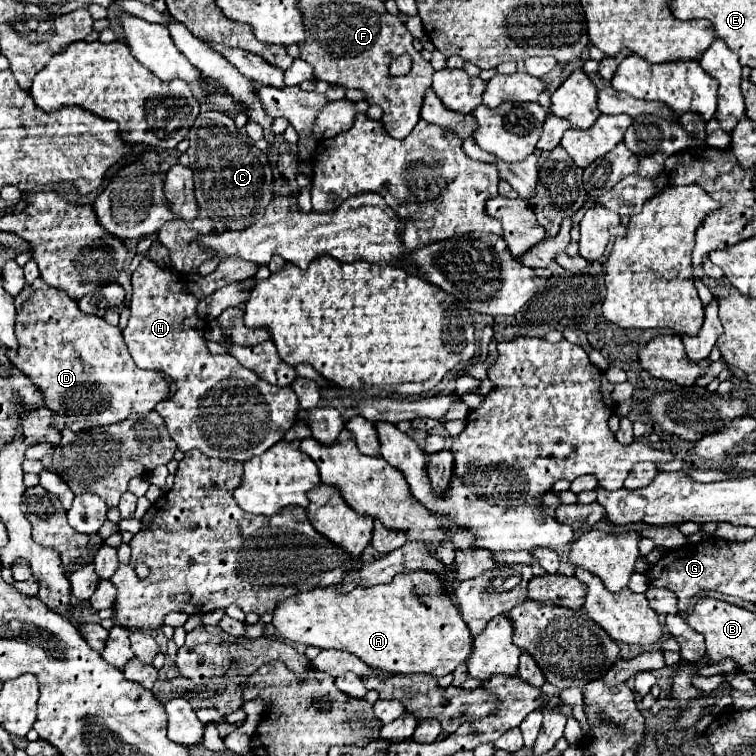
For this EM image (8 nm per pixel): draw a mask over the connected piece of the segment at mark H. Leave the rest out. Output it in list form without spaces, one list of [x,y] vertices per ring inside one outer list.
[[[141,259],[133,277],[133,299],[131,299],[131,317],[129,325],[123,331],[125,343],[137,367],[157,369],[167,373],[175,383],[177,391],[171,399],[159,403],[155,411],[163,417],[167,431],[177,443],[179,451],[199,449],[207,457],[229,457],[235,461],[249,461],[255,455],[261,455],[275,443],[279,443],[289,427],[295,423],[299,401],[291,387],[275,387],[259,379],[251,369],[243,367],[231,355],[211,355],[205,341],[205,321],[197,317],[197,299],[187,293],[185,281],[175,269],[163,269],[149,259]]]

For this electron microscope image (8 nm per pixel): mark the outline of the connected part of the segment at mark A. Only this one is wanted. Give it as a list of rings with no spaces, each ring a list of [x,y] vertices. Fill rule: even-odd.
[[[405,571],[399,573],[389,585],[355,587],[347,595],[337,593],[335,587],[301,591],[295,597],[279,603],[273,613],[273,625],[287,641],[353,653],[369,667],[389,673],[429,673],[433,677],[443,677],[453,673],[455,667],[465,663],[469,653],[473,653],[473,635],[461,619],[457,605],[443,593],[437,575],[427,571]]]

